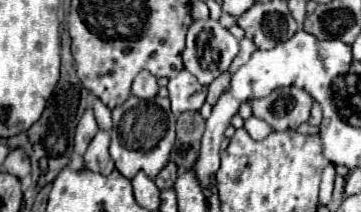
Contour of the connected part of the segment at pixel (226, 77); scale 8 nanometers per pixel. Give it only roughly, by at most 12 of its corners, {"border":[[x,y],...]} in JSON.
{"border":[[230,72],[208,86],[210,106],[218,102],[218,98],[230,88]]}

